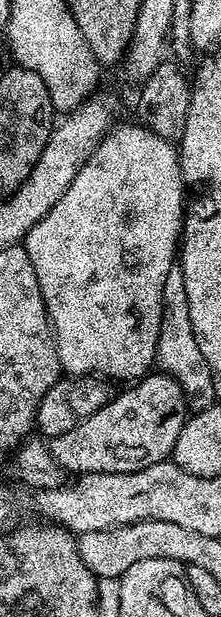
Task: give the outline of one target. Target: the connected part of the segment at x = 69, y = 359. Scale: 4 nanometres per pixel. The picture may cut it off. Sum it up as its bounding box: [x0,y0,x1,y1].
[22,121,186,381]

